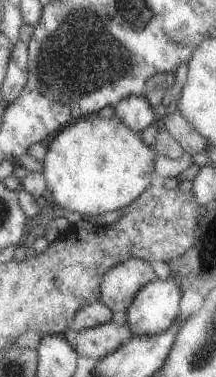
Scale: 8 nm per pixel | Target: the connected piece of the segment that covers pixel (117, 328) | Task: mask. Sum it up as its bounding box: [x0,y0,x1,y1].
[67,312,132,360]

